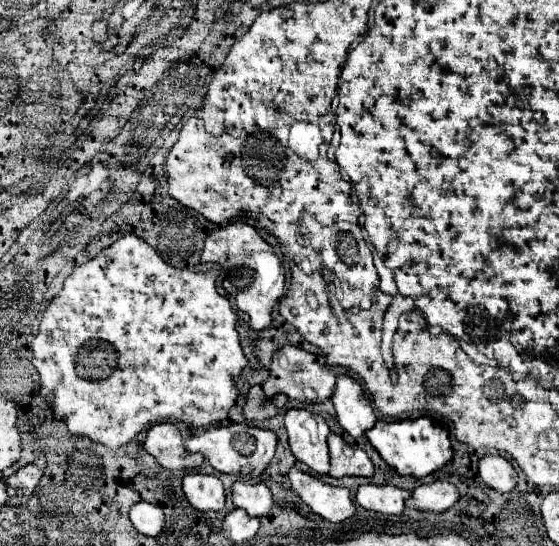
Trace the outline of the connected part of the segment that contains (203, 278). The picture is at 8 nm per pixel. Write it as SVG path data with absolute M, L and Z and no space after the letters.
M135 233L123 235L119 241L113 245L105 247L95 259L87 261L85 265L77 267L65 281L63 289L59 295L55 295L41 319L39 333L31 345L33 349L33 365L41 375L41 395L49 397L49 407L55 415L55 419L63 419L67 423L69 433L73 435L85 435L95 443L101 443L109 449L119 449L127 445L137 433L141 433L149 423L161 423L161 421L181 421L185 425L193 427L209 427L213 423L223 423L229 415L229 409L239 397L237 391L237 379L243 373L243 369L249 365L243 349L241 349L241 339L237 333L237 315L223 295L217 293L215 279L219 273L215 269L205 271L205 273L193 273L189 269L175 269L167 265L157 251L147 245L141 237Z

